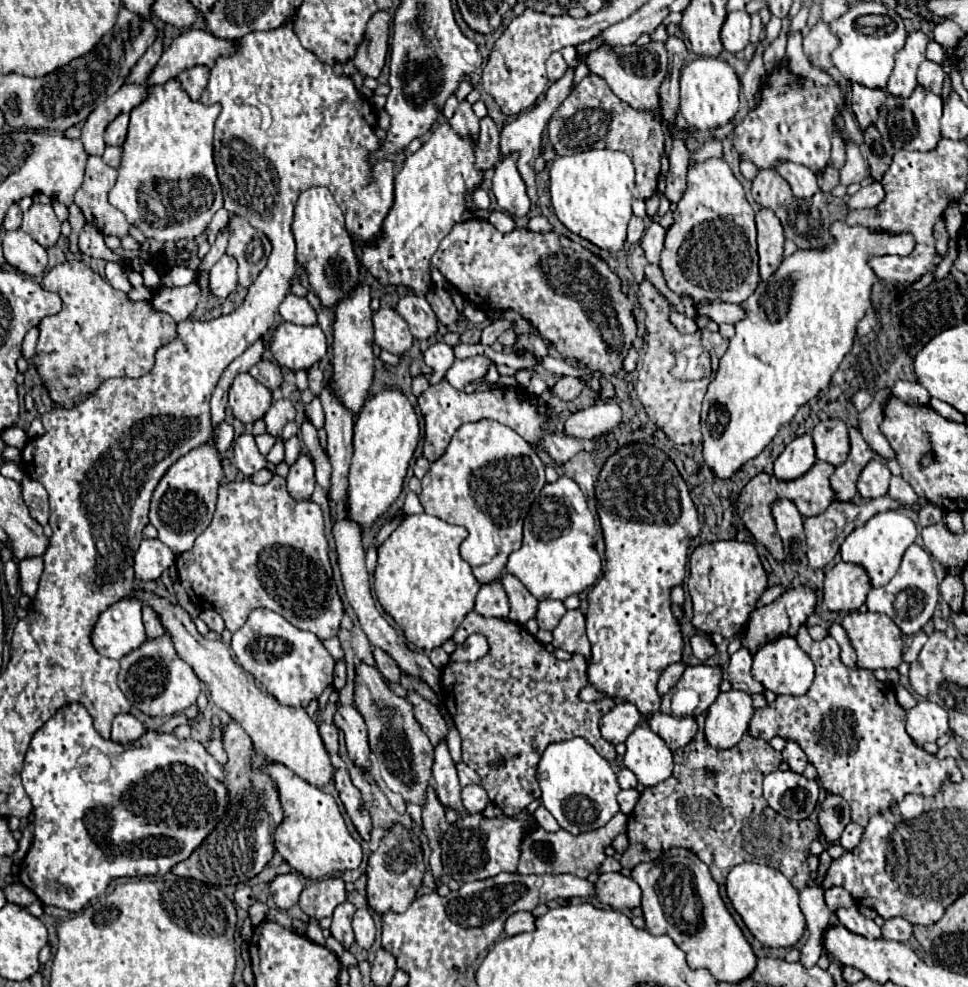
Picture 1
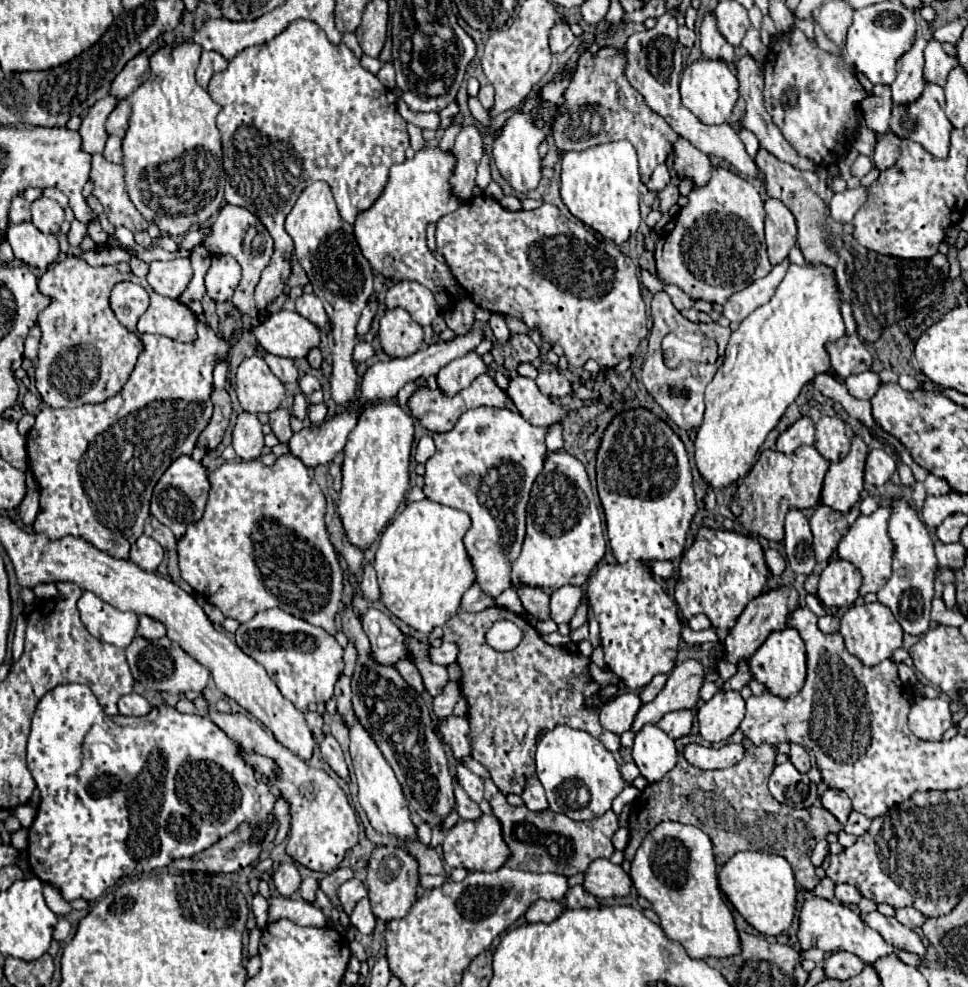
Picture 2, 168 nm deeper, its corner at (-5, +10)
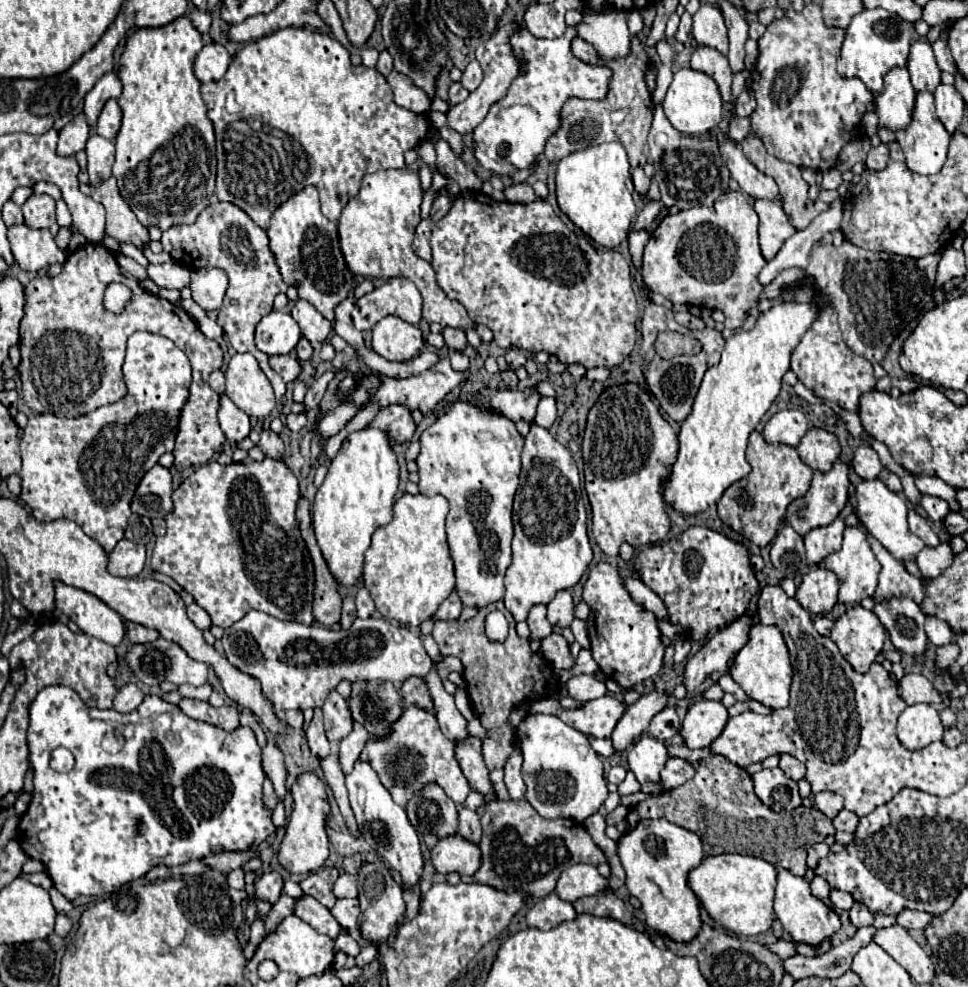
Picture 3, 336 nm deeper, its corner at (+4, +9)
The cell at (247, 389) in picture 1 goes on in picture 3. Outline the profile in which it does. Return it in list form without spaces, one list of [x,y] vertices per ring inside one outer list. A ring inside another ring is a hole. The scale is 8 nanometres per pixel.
[[[251,353],[233,355],[227,365],[225,377],[225,395],[247,415],[265,419],[275,409],[273,387]]]

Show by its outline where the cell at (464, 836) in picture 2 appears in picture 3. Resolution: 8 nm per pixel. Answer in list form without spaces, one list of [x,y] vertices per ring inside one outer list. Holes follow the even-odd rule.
[[[449,835],[439,839],[431,849],[431,863],[439,873],[457,871],[459,875],[475,875],[481,863],[481,851],[477,843],[471,843],[461,835]]]

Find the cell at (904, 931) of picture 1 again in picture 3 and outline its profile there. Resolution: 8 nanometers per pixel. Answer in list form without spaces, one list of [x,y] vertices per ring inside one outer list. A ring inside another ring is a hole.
[[[911,909],[901,911],[897,915],[897,923],[905,929],[923,929],[931,919],[933,919],[933,915],[921,913],[921,911],[911,911]]]

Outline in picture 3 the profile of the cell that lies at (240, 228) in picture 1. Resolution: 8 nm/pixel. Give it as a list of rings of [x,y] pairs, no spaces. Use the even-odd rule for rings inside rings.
[[[211,203],[195,223],[171,227],[161,237],[163,249],[171,253],[173,259],[183,263],[187,269],[199,269],[205,265],[221,267],[229,275],[229,287],[225,293],[225,301],[217,323],[223,327],[231,347],[237,353],[251,353],[257,361],[267,379],[271,381],[275,395],[283,399],[285,395],[285,381],[267,365],[267,355],[255,347],[255,327],[257,323],[273,311],[273,302],[277,293],[287,291],[287,283],[279,275],[279,265],[275,263],[275,255],[271,255],[267,233],[257,227],[251,217],[235,207],[233,203]]]

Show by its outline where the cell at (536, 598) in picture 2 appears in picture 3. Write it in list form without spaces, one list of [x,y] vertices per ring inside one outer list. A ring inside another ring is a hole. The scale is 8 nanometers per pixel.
[[[545,605],[531,607],[527,623],[529,623],[529,629],[531,629],[531,639],[543,639],[543,637],[553,633],[553,627],[545,617]]]

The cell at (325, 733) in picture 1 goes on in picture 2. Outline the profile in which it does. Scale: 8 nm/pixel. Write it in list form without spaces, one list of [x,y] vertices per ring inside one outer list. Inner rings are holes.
[[[304,710],[304,716],[306,716],[306,724],[312,730],[314,738],[320,742],[320,738],[324,738],[324,732],[322,732],[324,720],[322,720],[322,716],[318,712],[308,712],[308,710]]]

